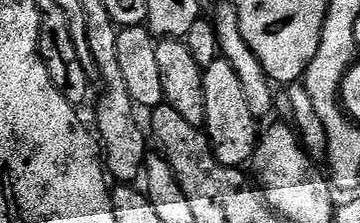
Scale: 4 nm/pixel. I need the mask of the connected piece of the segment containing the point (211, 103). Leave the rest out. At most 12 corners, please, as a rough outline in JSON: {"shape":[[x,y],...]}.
{"shape":[[237,70],[203,73],[205,131],[217,162],[242,169],[260,129]]}

